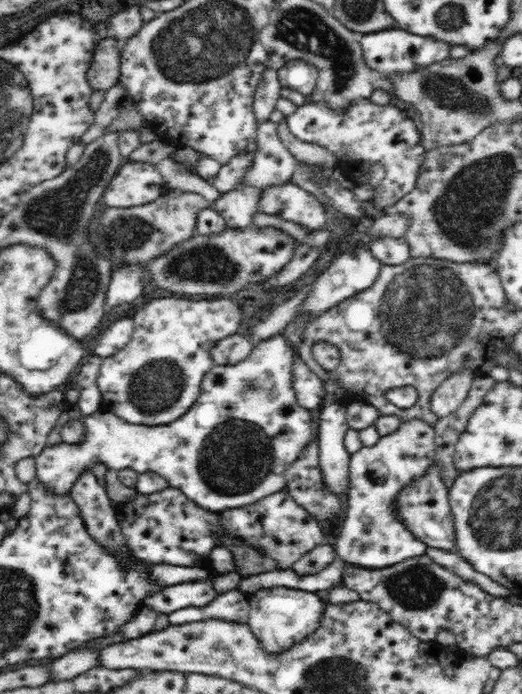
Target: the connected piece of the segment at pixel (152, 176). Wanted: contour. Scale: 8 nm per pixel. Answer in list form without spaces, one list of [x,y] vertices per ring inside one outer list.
[[[127,160],[104,188],[102,198],[110,206],[142,206],[165,190],[164,178],[154,165]]]

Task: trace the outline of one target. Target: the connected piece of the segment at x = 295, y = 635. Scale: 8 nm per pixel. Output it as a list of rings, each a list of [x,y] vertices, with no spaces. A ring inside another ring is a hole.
[[[284,586],[262,588],[250,594],[248,602],[250,602],[248,628],[254,633],[256,640],[260,641],[260,648],[266,655],[281,653],[314,633],[320,626],[326,604],[314,592],[284,588]]]

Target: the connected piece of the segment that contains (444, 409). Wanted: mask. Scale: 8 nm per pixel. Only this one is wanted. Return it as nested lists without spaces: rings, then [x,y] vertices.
[[[468,367],[452,373],[444,382],[441,382],[431,394],[432,413],[442,418],[458,410],[466,400],[469,391],[473,390],[473,380],[477,375],[479,375],[478,372]]]

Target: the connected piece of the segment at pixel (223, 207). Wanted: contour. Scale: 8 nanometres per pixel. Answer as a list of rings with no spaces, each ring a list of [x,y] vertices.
[[[270,121],[261,122],[256,130],[257,149],[252,151],[252,163],[241,176],[240,182],[232,190],[222,192],[222,196],[212,202],[212,208],[224,218],[227,226],[248,228],[252,226],[252,219],[256,212],[259,212],[259,198],[262,192],[271,186],[278,186],[288,183],[292,174],[298,169],[299,161],[283,145],[277,133],[277,123]]]

